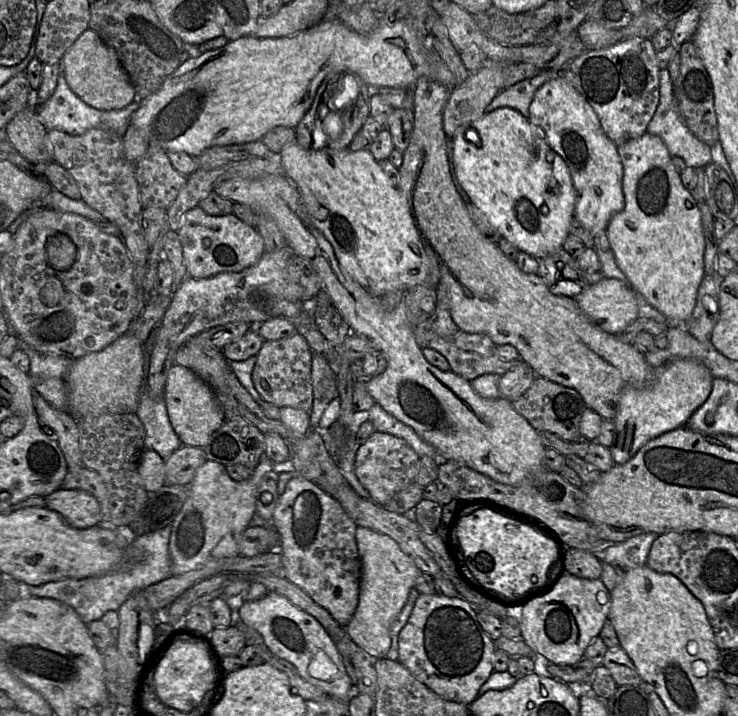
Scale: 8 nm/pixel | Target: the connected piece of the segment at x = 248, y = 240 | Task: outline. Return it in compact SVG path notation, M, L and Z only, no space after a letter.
M200 206L184 213L178 235L188 274L194 278L208 278L221 272L240 272L258 262L266 251L256 227L248 225L234 213L213 216Z

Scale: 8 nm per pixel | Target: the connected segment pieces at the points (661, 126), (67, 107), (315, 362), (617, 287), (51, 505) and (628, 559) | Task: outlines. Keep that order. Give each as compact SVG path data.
M668 69L660 71L660 101L647 132L660 137L670 155L681 157L689 167L705 168L712 162L710 146L691 132L678 109Z
M63 72L59 74L57 86L55 88L55 91L53 92L52 96L44 103L36 105L36 114L39 119L39 121L45 126L46 129L57 129L61 130L65 133L68 133L70 135L81 135L92 128L101 128L104 130L109 130L114 132L115 134L122 137L124 133L127 131L128 127L131 124L131 117L133 113L139 108L140 101L138 97L136 96L135 92L135 101L131 102L129 105L123 108L119 109L111 109L111 110L100 110L93 108L86 104L84 101L82 101L68 86L65 76Z
M314 354L312 358L311 379L313 405L309 414L310 426L317 428L324 410L338 396L336 388L337 374L333 372L322 355Z
M604 277L585 287L574 299L592 322L611 335L639 317L635 291L614 278Z
M59 488L45 497L46 508L59 513L69 524L79 529L97 526L102 519L98 500L85 490Z
M651 532L635 535L593 554L602 563L619 566L625 571L640 567L646 565L651 546L659 535Z

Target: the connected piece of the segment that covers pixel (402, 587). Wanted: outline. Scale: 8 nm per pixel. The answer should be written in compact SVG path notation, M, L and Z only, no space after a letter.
M359 526L355 536L361 560L359 602L345 630L354 643L382 659L386 658L391 646L390 626L406 604L416 578L423 572L391 537Z

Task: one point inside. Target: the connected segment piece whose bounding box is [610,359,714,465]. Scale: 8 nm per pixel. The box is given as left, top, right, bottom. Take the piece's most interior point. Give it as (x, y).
(680, 387)

